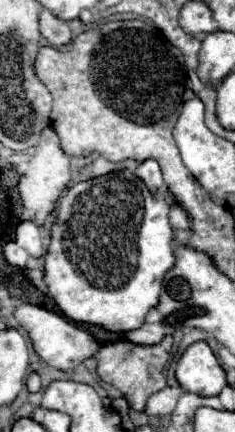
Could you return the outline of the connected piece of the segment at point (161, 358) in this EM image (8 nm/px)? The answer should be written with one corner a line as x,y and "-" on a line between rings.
171,335
165,337
157,345
151,345
151,347
135,345
131,341
115,341
115,343
103,345
99,349
99,353
97,353
97,359
99,359
97,373
99,373
99,377
105,383
113,385
115,389
119,389
125,395
125,399
129,401
131,409
145,411
147,399
167,385
167,377
165,377
163,369
165,369
165,363
169,359
171,345
173,345
173,337

